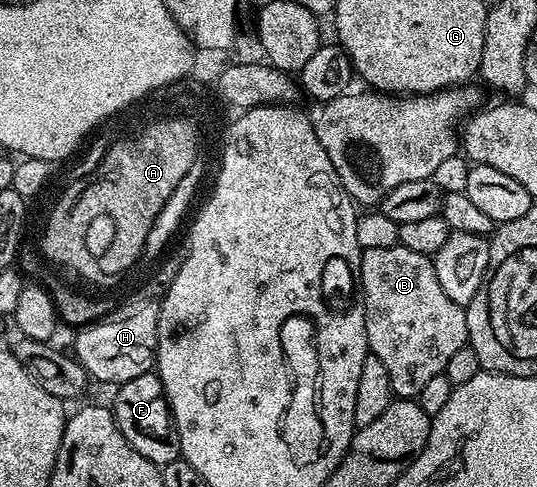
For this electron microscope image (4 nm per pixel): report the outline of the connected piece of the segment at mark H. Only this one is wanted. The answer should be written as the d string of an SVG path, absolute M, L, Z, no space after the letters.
M137 299L122 307L117 306L105 318L81 328L73 338L72 353L80 364L88 371L93 380L100 380L111 385L119 385L126 381L140 377L142 373L153 370L155 366L157 347L157 321L160 313L160 304L155 301Z

